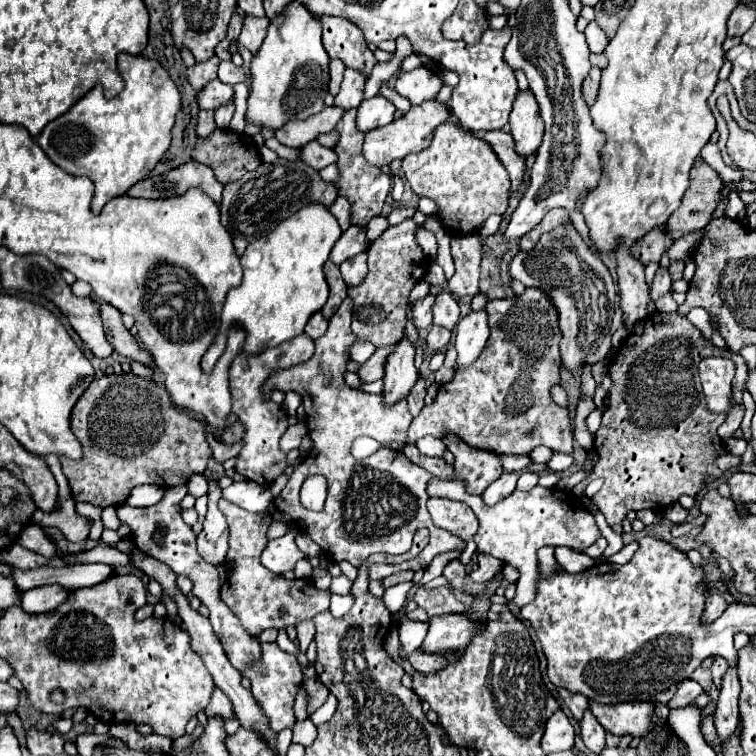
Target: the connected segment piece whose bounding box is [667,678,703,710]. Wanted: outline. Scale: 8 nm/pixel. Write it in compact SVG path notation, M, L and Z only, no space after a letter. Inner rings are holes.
M687 678L687 680L677 688L675 696L667 702L667 706L669 706L669 710L673 710L673 708L683 708L683 706L691 704L699 694L703 694L703 688L701 688L697 682L693 682L693 680Z

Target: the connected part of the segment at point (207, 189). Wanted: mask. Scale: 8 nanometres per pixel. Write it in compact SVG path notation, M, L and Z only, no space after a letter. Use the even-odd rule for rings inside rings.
M189 160L165 174L145 178L131 186L127 190L127 196L133 198L173 198L181 196L187 188L201 188L205 194L215 198L215 202L221 202L223 186L219 186L215 174L209 170L209 166L203 166L195 160Z

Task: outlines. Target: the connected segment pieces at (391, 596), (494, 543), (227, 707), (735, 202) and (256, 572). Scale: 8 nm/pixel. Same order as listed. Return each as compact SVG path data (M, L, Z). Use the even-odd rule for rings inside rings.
M403 582L403 584L397 584L397 586L391 586L385 590L385 596L383 596L383 602L385 606L391 610L391 612L399 612L399 608L403 606L409 590L413 588L411 582Z
M433 478L427 484L429 496L445 496L451 500L461 500L465 502L477 516L479 520L479 530L473 536L477 550L487 552L493 558L499 558L505 564L515 566L521 572L521 578L517 580L517 596L513 598L513 604L525 606L535 598L537 582L539 582L539 560L537 560L537 550L543 546L567 546L573 550L585 550L591 546L597 538L601 538L601 532L595 524L593 514L585 508L583 500L573 496L571 490L561 490L561 488L541 488L535 486L529 492L515 490L511 496L507 496L503 502L495 506L487 506L481 496L467 494L465 482L459 480L439 480Z
M213 694L213 696L211 696L211 702L209 702L207 708L205 708L205 714L207 714L207 718L213 716L213 714L223 716L223 718L233 718L231 702L229 702L227 698L223 698L223 694L221 694L221 696L219 696L219 694Z
M737 192L729 194L725 214L727 214L729 218L735 218L735 220L745 220L745 210L747 210L747 206L741 202L741 198L737 196Z
M225 498L219 500L219 510L225 514L229 522L229 552L225 558L227 576L221 586L221 598L227 600L229 606L237 606L235 612L239 616L245 616L245 630L255 632L259 636L267 628L281 628L289 624L297 624L301 620L313 618L319 612L329 610L329 590L317 590L313 582L309 580L287 580L283 576L271 574L267 568L259 564L259 556L263 552L263 546L267 542L267 528L271 524L271 514L259 512L251 514L243 508L227 502ZM281 606L285 608L281 616Z

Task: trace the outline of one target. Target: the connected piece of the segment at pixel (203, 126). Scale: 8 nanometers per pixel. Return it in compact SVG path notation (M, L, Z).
M201 110L201 112L197 114L197 126L195 126L195 132L197 132L201 138L205 138L205 136L209 136L215 128L217 128L217 126L215 126L214 121L214 111Z

